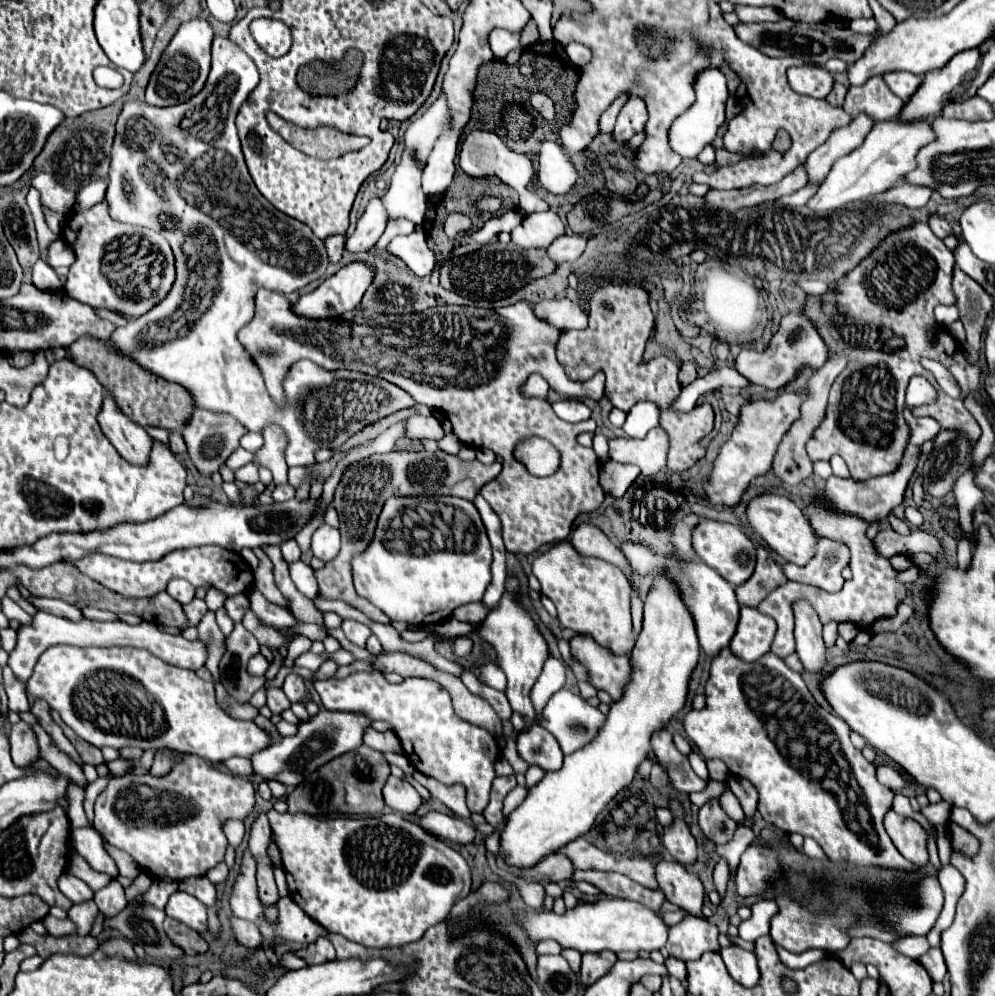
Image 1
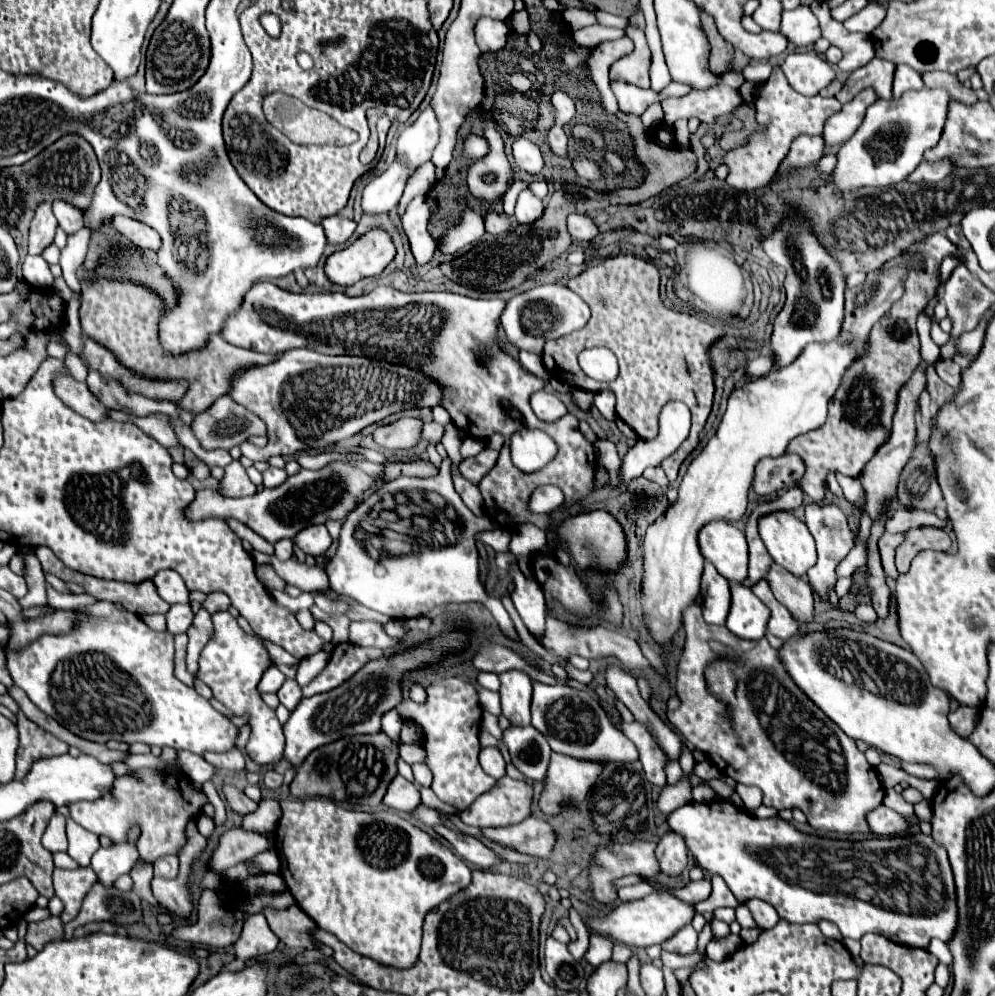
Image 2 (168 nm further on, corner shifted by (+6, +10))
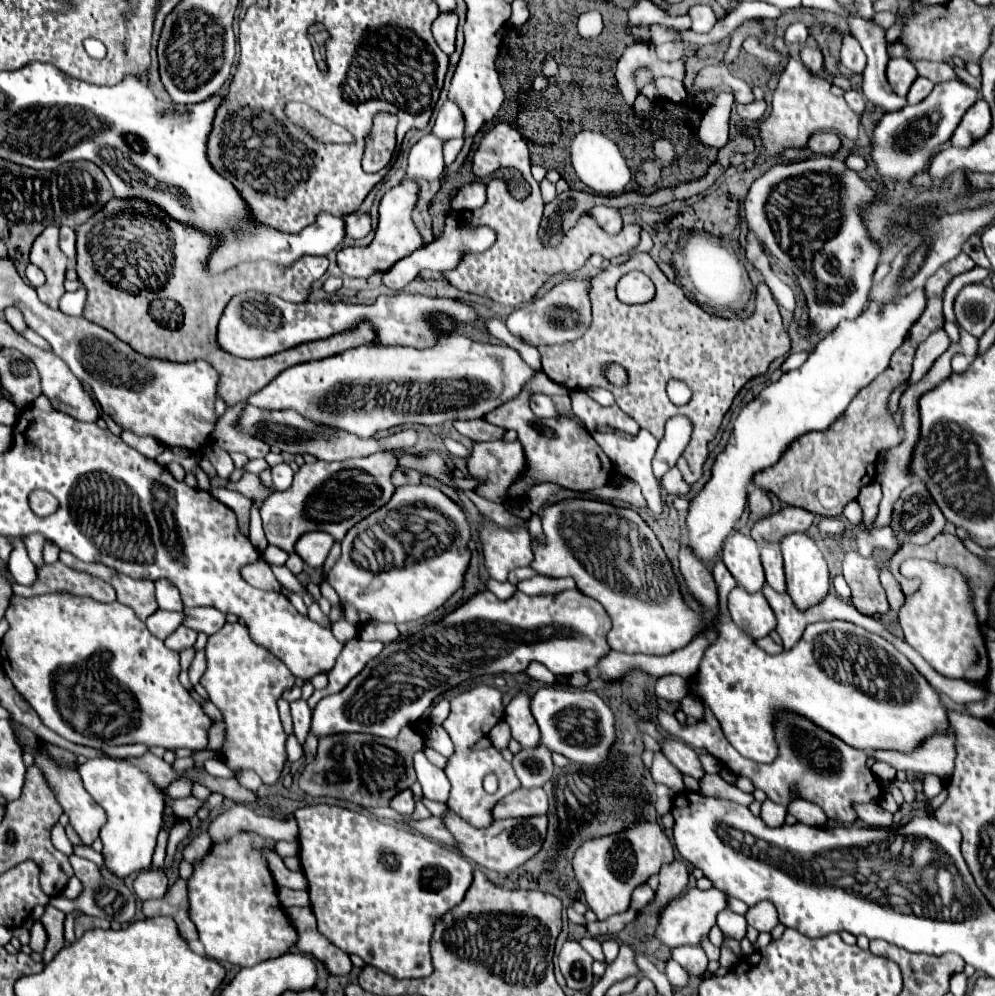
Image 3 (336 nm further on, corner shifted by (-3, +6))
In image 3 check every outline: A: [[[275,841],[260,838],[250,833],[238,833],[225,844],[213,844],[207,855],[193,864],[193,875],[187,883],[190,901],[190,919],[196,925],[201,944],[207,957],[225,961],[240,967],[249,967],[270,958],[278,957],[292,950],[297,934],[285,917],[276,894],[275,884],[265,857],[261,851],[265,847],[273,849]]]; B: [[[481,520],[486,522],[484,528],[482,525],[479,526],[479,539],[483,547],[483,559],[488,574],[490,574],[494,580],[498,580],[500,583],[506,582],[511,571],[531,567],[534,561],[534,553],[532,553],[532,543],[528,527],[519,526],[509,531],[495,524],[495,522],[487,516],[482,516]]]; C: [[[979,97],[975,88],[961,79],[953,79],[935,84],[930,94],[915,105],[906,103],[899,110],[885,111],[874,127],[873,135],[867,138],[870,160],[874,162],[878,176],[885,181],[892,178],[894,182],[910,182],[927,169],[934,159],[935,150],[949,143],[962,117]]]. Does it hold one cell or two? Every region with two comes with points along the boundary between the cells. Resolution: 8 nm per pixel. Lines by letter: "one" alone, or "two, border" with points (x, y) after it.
A: one
B: one
C: one

